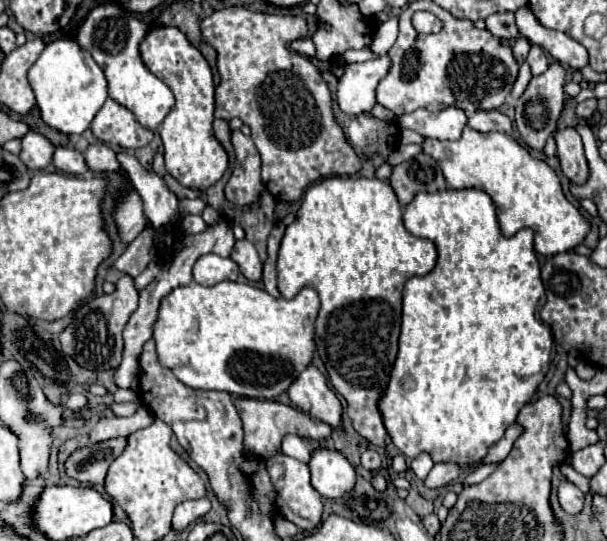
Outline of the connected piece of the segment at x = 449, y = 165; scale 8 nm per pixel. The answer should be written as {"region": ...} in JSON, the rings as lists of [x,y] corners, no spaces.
{"region":[[[467,126],[455,142],[425,138],[422,145],[425,154],[441,162],[449,188],[481,188],[491,196],[505,236],[513,236],[521,228],[531,228],[535,232],[535,250],[543,256],[555,256],[571,252],[589,234],[589,220],[565,198],[555,170],[545,160],[533,158],[511,136],[501,132],[481,134]]]}

